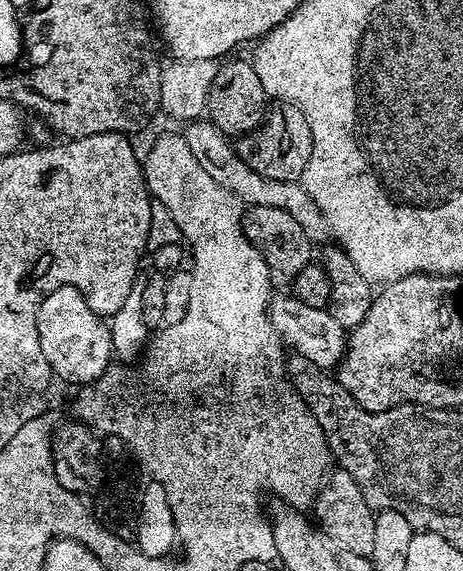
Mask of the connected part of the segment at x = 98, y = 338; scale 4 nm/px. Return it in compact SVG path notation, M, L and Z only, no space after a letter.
M60 287L52 291L38 305L36 315L38 351L41 360L48 363L51 374L73 387L91 385L111 368L113 341L110 326L88 307L84 295L76 287Z

